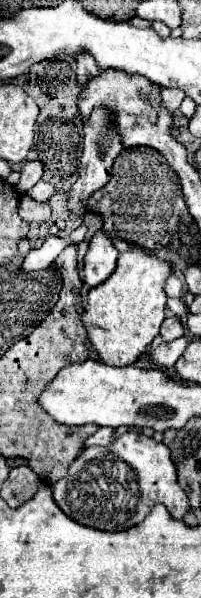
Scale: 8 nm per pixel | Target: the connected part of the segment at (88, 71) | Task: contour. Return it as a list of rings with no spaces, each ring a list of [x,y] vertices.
[[[80,55],[80,59],[76,59],[76,75],[78,75],[78,85],[86,85],[90,79],[100,75],[100,69],[96,67],[92,55]]]

